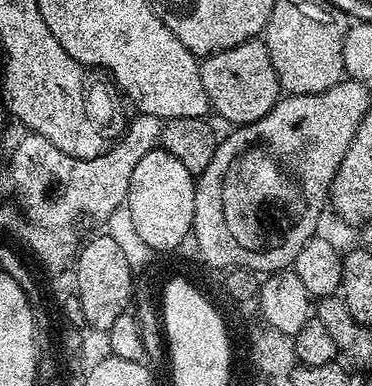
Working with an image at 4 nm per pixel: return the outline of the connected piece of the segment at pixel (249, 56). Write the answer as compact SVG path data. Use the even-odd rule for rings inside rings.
M259 37L206 56L200 62L199 72L210 110L216 111L230 125L252 123L265 117L281 98L279 78L273 69L269 49Z

